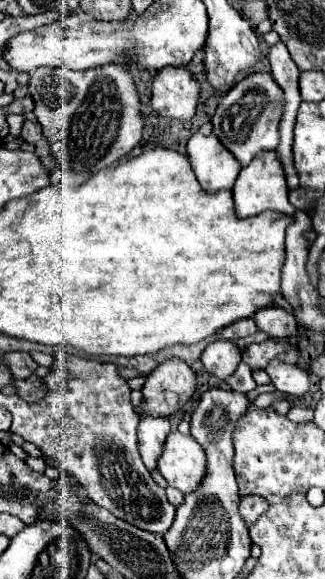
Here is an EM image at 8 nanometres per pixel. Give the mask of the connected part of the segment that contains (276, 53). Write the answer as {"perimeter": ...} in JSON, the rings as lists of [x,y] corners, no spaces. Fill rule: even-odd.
{"perimeter":[[[278,43],[276,47],[270,49],[270,63],[272,63],[272,77],[284,91],[284,111],[282,111],[282,121],[280,121],[280,145],[276,147],[276,157],[282,163],[284,177],[288,181],[288,189],[298,189],[298,173],[292,161],[292,133],[294,133],[294,121],[300,105],[300,93],[298,93],[298,75],[300,69],[296,63],[290,59],[288,49],[284,43]]]}

